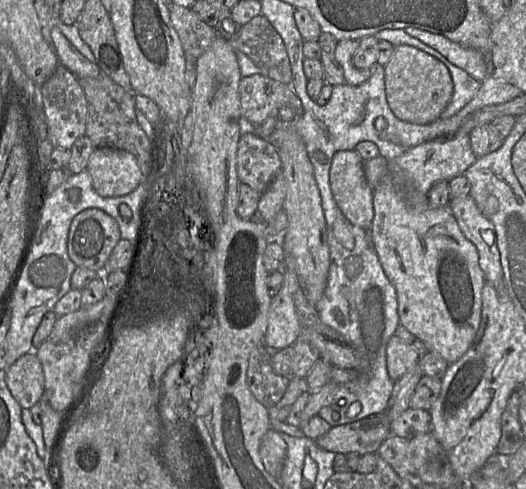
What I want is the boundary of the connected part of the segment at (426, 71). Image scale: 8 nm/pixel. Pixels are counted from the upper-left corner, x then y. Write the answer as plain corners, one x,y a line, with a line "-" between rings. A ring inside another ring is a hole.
399,45
384,70
387,101
398,119
426,125
441,118
453,94
451,75
441,61
415,47

